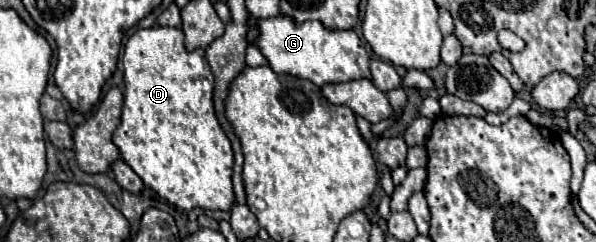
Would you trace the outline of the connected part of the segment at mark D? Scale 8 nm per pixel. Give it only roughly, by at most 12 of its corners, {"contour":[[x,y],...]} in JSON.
{"contour":[[124,46],[121,159],[171,205],[229,211],[203,49]]}

